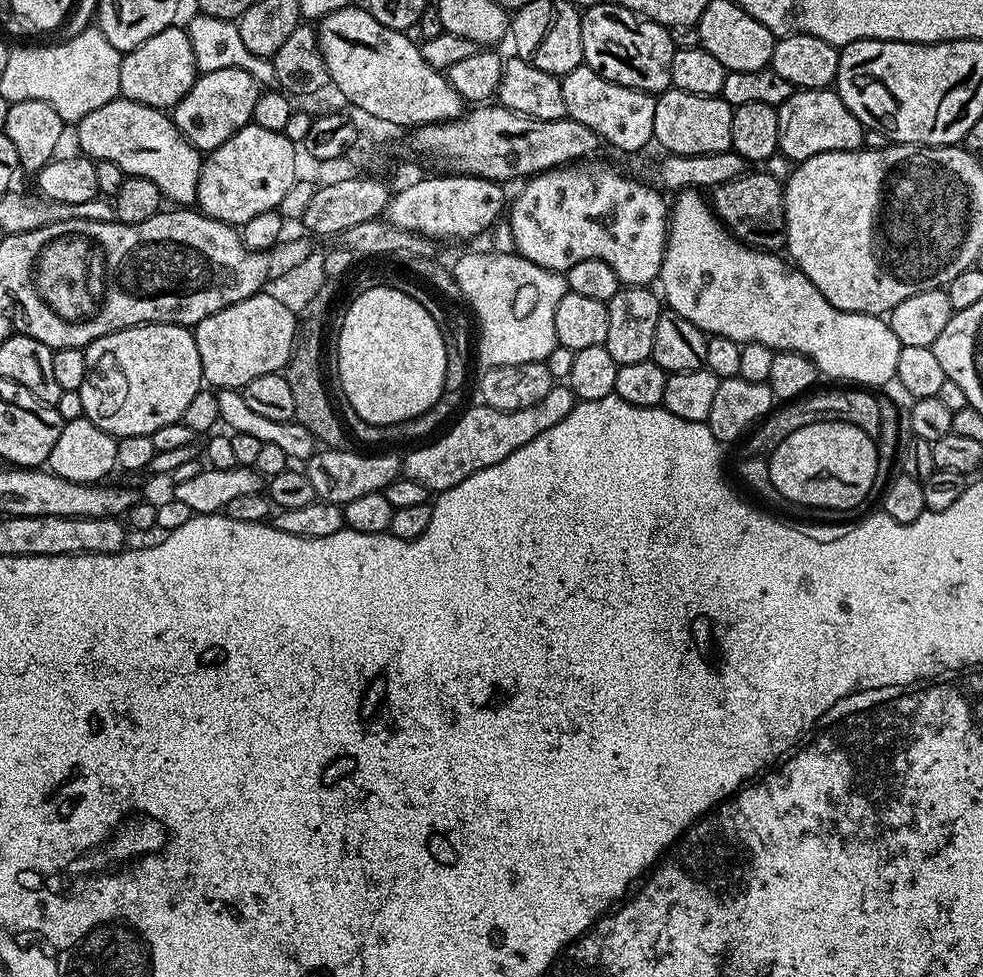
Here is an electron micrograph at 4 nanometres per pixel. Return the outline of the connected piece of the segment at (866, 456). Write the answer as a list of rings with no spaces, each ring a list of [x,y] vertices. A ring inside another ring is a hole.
[[[818,422],[814,426],[802,426],[802,430],[794,430],[790,438],[771,449],[767,461],[770,482],[774,490],[788,500],[789,505],[829,507],[830,504],[834,511],[846,511],[859,509],[859,504],[868,495],[873,495],[878,458],[877,441],[866,434],[866,430],[858,430],[858,426],[850,426],[846,422]]]

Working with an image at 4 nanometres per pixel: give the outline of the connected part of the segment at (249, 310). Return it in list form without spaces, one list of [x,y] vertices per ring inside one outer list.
[[[257,294],[226,306],[194,326],[203,383],[213,389],[243,389],[262,374],[284,370],[295,346],[298,316],[277,299]]]

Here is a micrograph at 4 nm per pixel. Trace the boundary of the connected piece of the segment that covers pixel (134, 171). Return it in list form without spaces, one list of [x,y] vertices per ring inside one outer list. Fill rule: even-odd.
[[[117,98],[86,114],[75,128],[79,151],[89,160],[114,162],[114,166],[124,171],[125,177],[150,178],[150,182],[158,186],[161,197],[165,201],[173,200],[176,203],[173,205],[196,204],[202,153],[176,129],[167,111]]]

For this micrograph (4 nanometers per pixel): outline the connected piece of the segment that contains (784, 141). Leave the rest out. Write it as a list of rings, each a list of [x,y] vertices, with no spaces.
[[[801,88],[776,108],[778,114],[778,147],[781,155],[800,163],[814,154],[854,152],[863,147],[863,124],[846,110],[846,102],[832,88]]]

